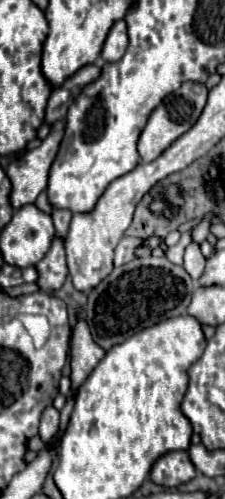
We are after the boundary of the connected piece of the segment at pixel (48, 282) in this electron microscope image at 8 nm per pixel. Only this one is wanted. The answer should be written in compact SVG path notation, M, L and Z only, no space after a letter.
M54 237L50 251L36 265L36 271L38 271L36 283L40 291L46 291L46 293L56 291L66 281L68 267L66 267L66 257L64 257L64 243L58 237Z

